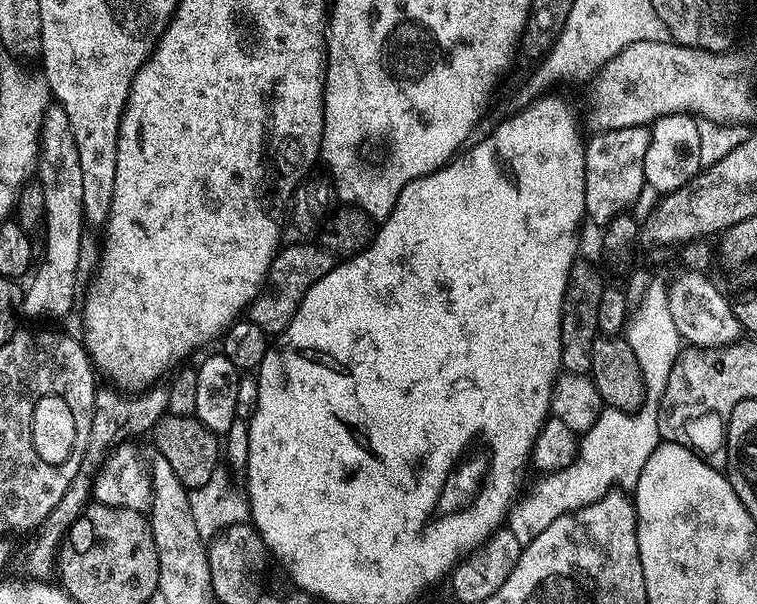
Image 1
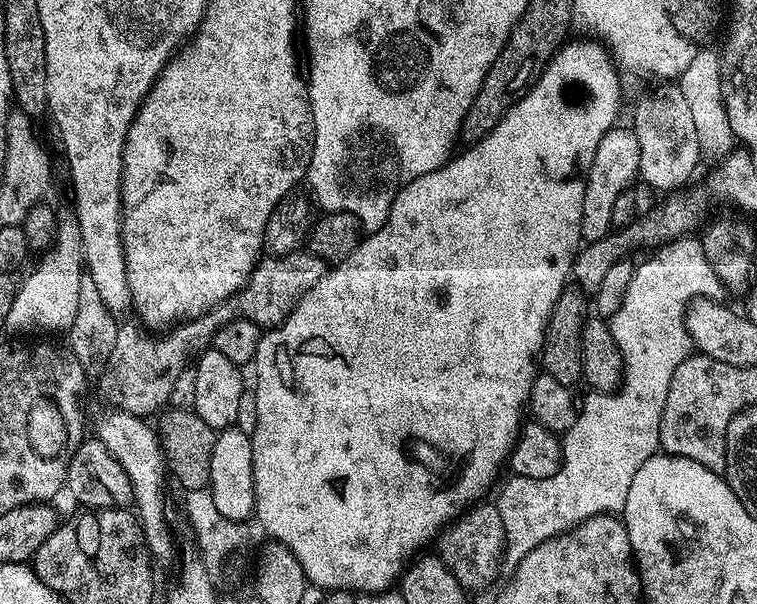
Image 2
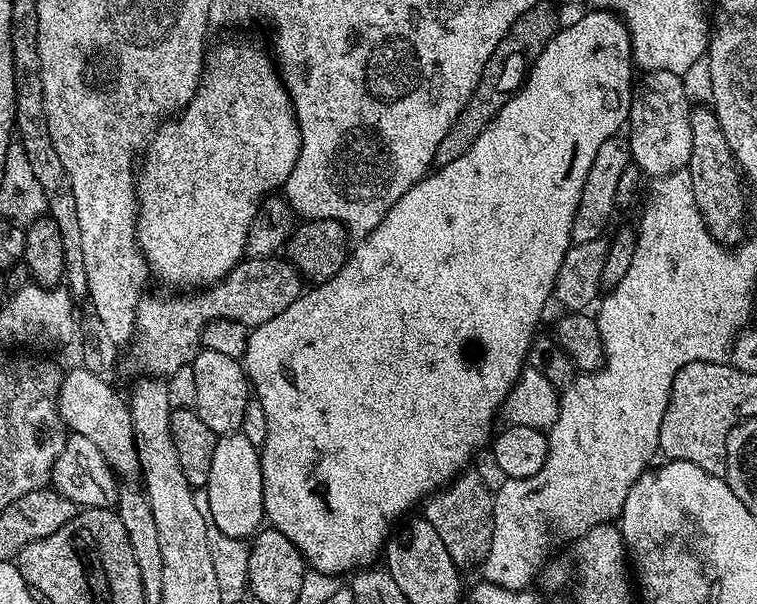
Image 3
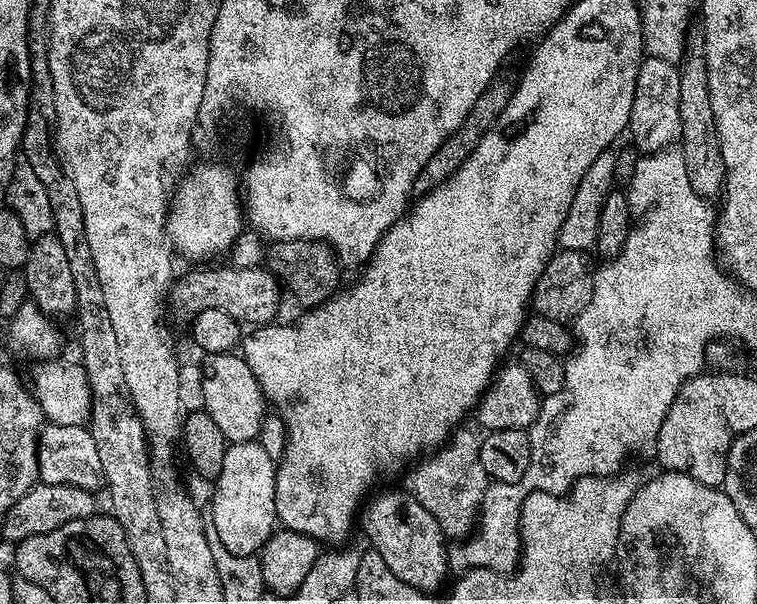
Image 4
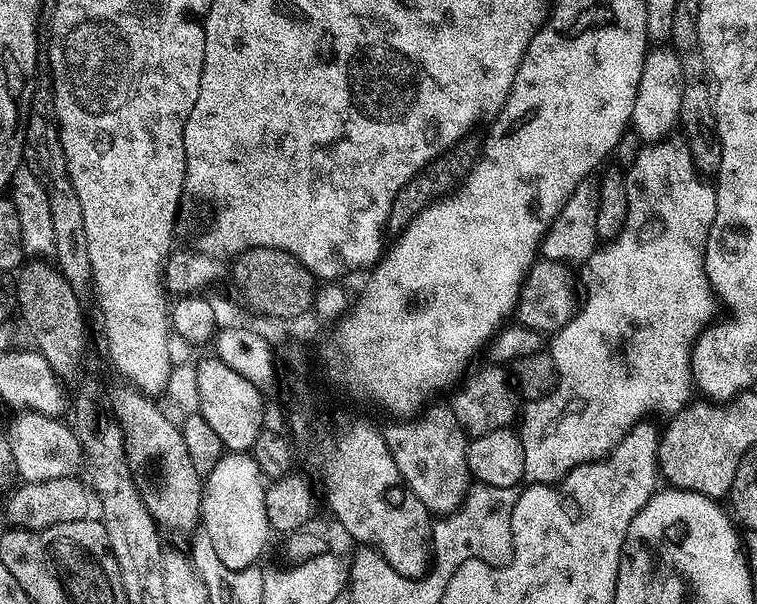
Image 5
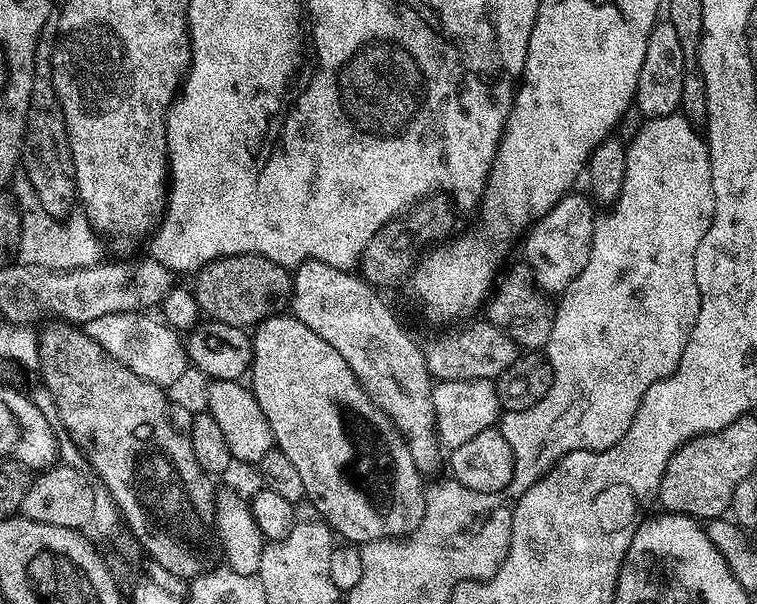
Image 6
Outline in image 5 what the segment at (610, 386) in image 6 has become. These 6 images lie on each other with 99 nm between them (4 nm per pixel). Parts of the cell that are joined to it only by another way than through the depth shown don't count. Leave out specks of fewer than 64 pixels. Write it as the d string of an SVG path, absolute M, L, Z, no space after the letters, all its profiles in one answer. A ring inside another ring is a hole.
M660 139L655 143L660 147L660 188L636 188L636 220L626 220L619 234L614 239L601 243L593 252L592 257L586 261L588 285L585 286L584 292L582 288L582 303L577 307L568 325L551 337L550 351L556 367L556 389L541 400L527 401L519 413L518 435L522 442L522 454L526 454L524 480L528 484L555 484L572 468L577 468L579 464L588 464L592 460L604 459L624 441L624 435L635 424L641 423L647 417L644 416L647 412L654 408L660 408L662 411L668 412L667 414L675 414L687 408L693 399L692 348L700 337L700 333L717 315L715 312L716 308L718 312L718 304L714 299L713 292L698 292L698 288L702 288L702 286L694 286L684 274L704 273L704 247L712 225L708 220L708 192L713 185L700 181L702 179L701 173L696 169L696 163L687 144L683 142L670 144L665 139Z

